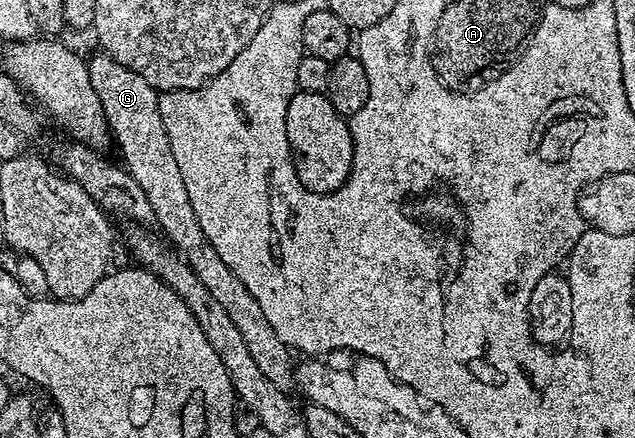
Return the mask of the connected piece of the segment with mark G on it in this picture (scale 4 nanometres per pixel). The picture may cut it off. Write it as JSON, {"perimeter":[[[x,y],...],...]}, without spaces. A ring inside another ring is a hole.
{"perimeter":[[[97,53],[89,55],[86,64],[92,88],[96,88],[96,96],[100,96],[109,133],[112,138],[114,134],[118,141],[118,150],[123,158],[121,161],[136,184],[144,188],[144,196],[148,196],[148,204],[152,204],[154,209],[157,226],[162,228],[161,233],[173,244],[186,265],[198,274],[200,284],[208,288],[212,300],[218,301],[224,312],[228,312],[232,324],[236,324],[240,336],[244,336],[244,344],[248,344],[248,353],[256,360],[260,372],[264,372],[264,376],[268,376],[268,380],[272,380],[272,384],[276,384],[279,390],[289,391],[296,382],[295,355],[284,344],[284,340],[276,336],[272,324],[268,324],[268,316],[264,316],[256,296],[252,296],[252,292],[244,288],[240,276],[236,276],[236,272],[232,272],[232,268],[228,268],[228,264],[220,260],[216,248],[208,244],[200,228],[200,220],[192,208],[192,200],[188,198],[184,176],[180,176],[180,164],[176,164],[166,125],[158,111],[159,91],[154,90],[152,84],[144,80],[144,76],[132,72],[130,68],[124,68],[124,64],[114,60],[110,54]]]}

